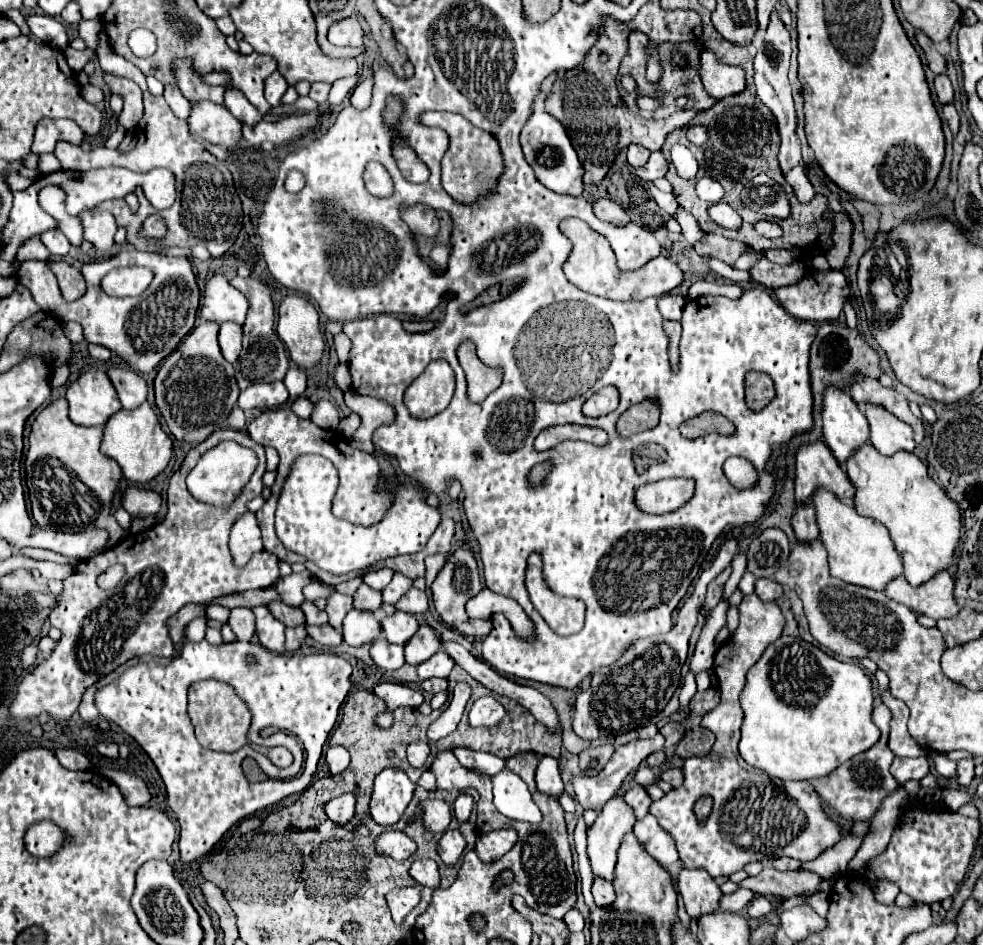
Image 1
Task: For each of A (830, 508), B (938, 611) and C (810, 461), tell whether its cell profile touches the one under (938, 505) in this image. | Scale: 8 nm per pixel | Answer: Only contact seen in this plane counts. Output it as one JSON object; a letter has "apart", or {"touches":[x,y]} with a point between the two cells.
{"A":{"touches":[886,529]},"B":{"touches":[926,580]},"C":{"touches":[850,481]}}

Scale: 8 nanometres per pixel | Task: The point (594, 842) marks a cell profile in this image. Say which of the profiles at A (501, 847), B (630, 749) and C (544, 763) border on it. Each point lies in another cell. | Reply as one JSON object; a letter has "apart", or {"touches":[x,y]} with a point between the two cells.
{"A":"apart","B":{"touches":[607,802]},"C":"apart"}

